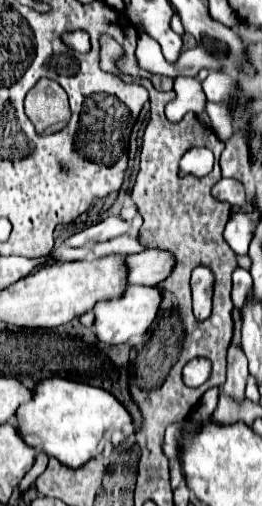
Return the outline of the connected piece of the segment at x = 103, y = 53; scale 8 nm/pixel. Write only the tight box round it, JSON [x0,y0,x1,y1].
[99,35,122,75]

